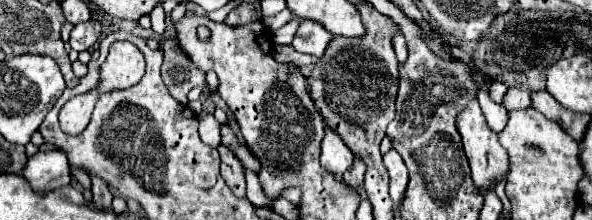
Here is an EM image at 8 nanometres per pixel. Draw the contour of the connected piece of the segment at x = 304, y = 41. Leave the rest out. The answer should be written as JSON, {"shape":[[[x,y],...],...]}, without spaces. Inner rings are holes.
{"shape":[[[302,20],[292,46],[298,52],[310,54],[314,58],[320,58],[330,40],[332,40],[332,36],[320,24],[316,24],[314,20]]]}

